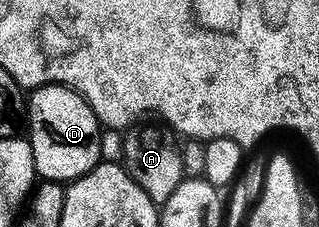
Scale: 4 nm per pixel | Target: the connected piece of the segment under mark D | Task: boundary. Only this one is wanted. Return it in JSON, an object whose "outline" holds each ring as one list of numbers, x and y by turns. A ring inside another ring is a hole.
{"outline":[[39,85,27,97,27,142,33,147,36,174,44,182,75,183,100,164,101,126,89,103,77,91,64,85]]}

